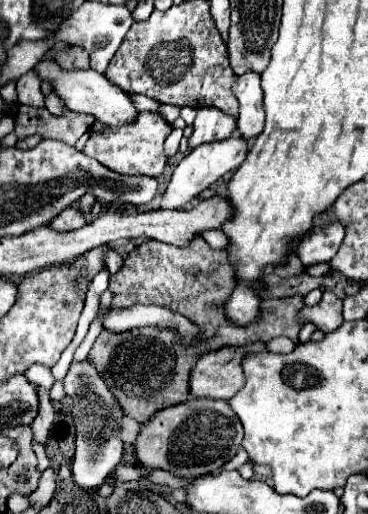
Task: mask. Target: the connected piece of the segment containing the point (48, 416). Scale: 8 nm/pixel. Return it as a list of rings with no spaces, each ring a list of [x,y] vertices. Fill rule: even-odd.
[[[37,386],[35,390],[39,394],[39,414],[31,422],[31,428],[33,428],[35,440],[39,440],[39,444],[45,444],[47,436],[49,436],[49,428],[51,428],[53,418],[55,418],[55,410],[53,410],[53,404],[49,400],[49,390],[45,390],[41,386]]]

